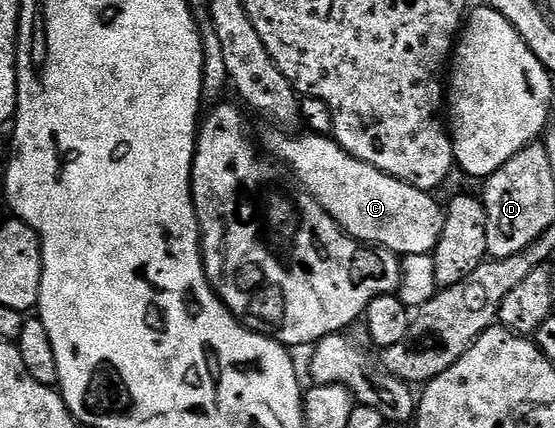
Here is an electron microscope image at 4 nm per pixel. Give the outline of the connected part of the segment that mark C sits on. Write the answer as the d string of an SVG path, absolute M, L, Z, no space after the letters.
M282 128L270 129L274 130L266 130L263 132L262 142L260 138L261 149L265 151L265 153L269 155L271 159L281 162L282 165L285 166L291 174L294 175L298 185L305 188L305 190L307 190L310 195L312 195L312 197L314 197L315 200L317 200L319 204L322 205L324 212L328 212L328 216L332 216L332 220L336 220L336 224L338 227L340 227L340 229L343 230L344 233L350 234L358 242L365 242L371 246L386 246L391 250L391 252L399 256L405 256L408 254L433 255L436 244L440 240L440 232L444 228L444 220L446 219L443 203L438 203L437 200L434 199L435 195L433 193L416 188L407 182L401 182L400 179L394 178L390 174L385 174L384 171L382 171L380 168L376 168L364 160L356 160L356 156L352 156L350 153L348 153L348 151L345 150L342 145L334 141L333 137L327 136L325 134L316 134L311 132L303 132L304 134L290 134L294 132L287 132Z

